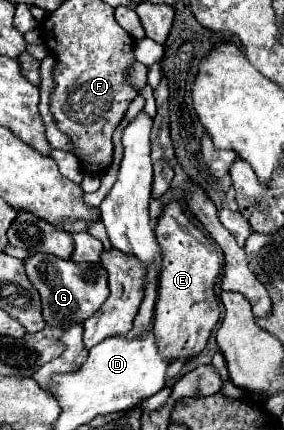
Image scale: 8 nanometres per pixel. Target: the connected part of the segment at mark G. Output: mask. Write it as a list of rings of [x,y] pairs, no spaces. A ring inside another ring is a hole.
[[[33,254],[23,260],[25,274],[31,284],[37,288],[41,296],[41,310],[47,326],[69,328],[71,324],[81,324],[87,320],[97,308],[107,300],[109,286],[107,286],[107,272],[101,264],[89,262],[73,262],[63,260],[51,254]]]

